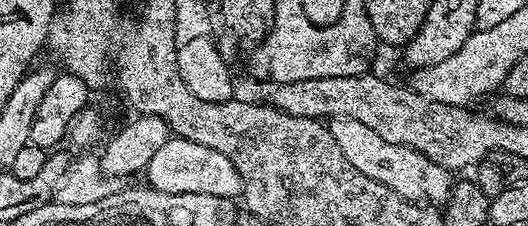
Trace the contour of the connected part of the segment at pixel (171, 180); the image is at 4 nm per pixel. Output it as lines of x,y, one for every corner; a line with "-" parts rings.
170,137
152,157
145,170
148,184
165,193
207,193
224,199
238,198
243,192
242,178
229,157
198,142

